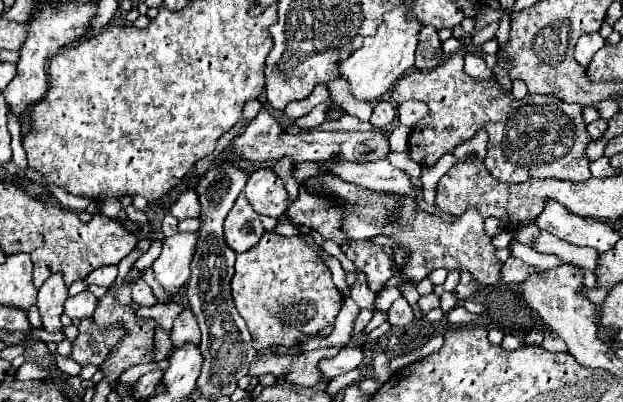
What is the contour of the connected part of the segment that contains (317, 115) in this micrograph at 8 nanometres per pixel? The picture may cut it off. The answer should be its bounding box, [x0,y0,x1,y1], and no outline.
[294,102,330,128]

